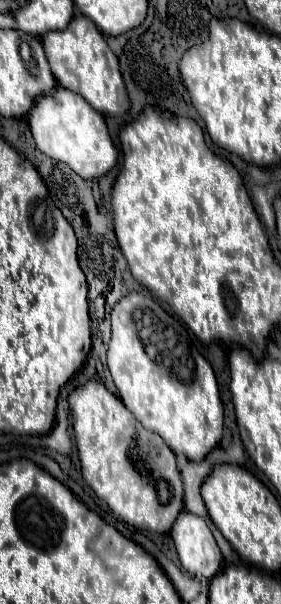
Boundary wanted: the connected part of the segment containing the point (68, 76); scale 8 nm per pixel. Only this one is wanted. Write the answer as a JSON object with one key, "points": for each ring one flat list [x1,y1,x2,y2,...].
{"points":[[75,16,61,32,47,32,43,36,43,48,51,70,61,86,83,96,101,114,125,114,131,108,131,100,125,90,123,76,119,74,119,60,109,58,109,46,97,26,85,18]]}

